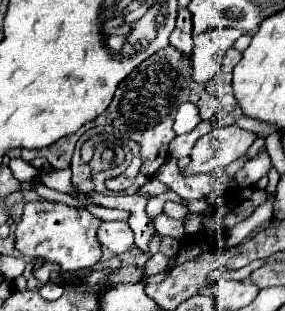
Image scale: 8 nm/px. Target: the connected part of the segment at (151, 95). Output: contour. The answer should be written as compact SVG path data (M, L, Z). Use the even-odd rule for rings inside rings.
M169 44L163 50L159 50L157 54L149 56L145 62L141 62L141 66L137 66L137 70L133 70L121 82L121 86L117 86L113 102L107 106L105 114L99 114L93 122L87 122L87 126L93 128L99 124L111 124L111 126L119 128L119 132L125 138L131 138L141 144L143 166L141 166L139 176L135 178L135 184L125 190L127 194L137 192L145 182L149 182L155 176L155 170L161 168L161 164L167 160L169 142L175 138L173 118L175 118L179 104L193 102L199 108L201 118L211 120L211 122L221 120L235 110L237 100L235 100L233 88L231 88L231 74L239 60L241 60L241 54L235 48L227 50L223 64L221 64L221 74L217 74L213 80L209 80L205 84L197 84L197 82L193 82L191 56L181 54L177 48L173 48Z

